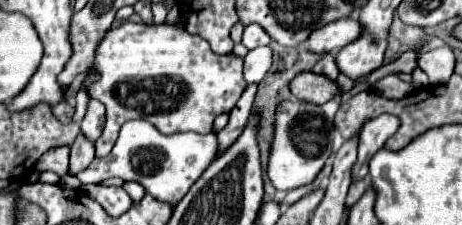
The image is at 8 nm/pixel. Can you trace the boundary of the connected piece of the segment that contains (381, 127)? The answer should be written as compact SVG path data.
M379 115L367 121L359 133L359 157L351 169L353 181L367 177L367 163L385 145L385 141L399 129L399 119L395 115Z

